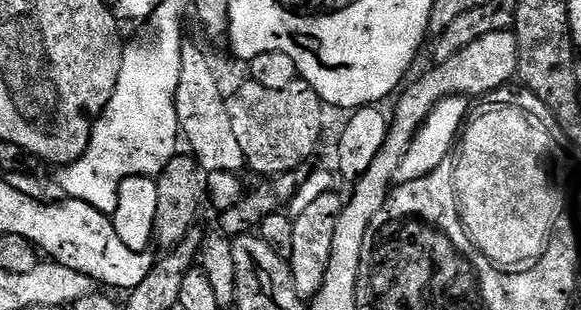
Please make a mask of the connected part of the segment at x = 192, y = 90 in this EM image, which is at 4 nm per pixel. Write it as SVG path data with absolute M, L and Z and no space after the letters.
M191 42L184 43L181 50L181 76L175 94L175 109L185 144L191 147L193 155L199 159L204 173L238 172L242 173L245 161L241 145L233 134L233 121L227 109L228 97L219 89L219 80L207 61L207 56Z

